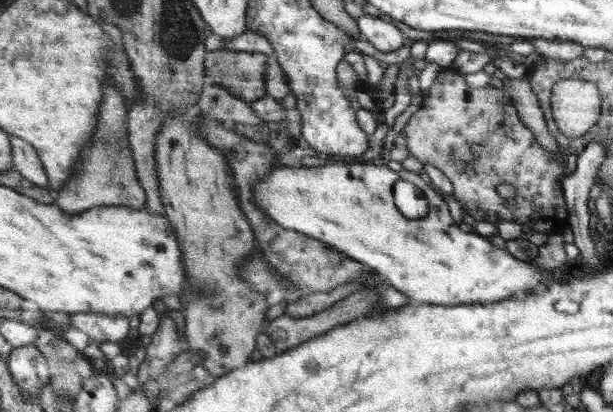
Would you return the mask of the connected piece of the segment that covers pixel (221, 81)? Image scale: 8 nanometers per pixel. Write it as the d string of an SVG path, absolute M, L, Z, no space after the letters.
M215 50L205 56L205 77L210 79L213 85L226 89L233 97L250 103L266 95L264 76L266 63L266 54Z

